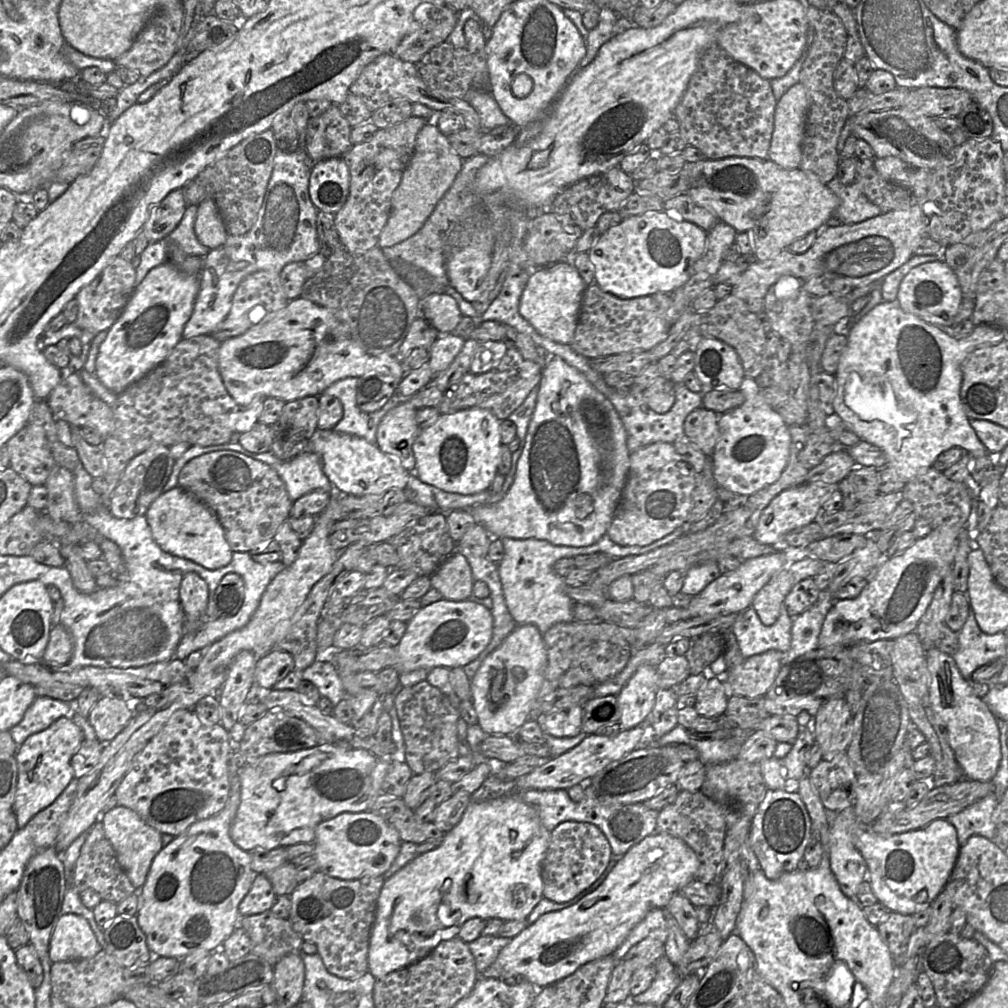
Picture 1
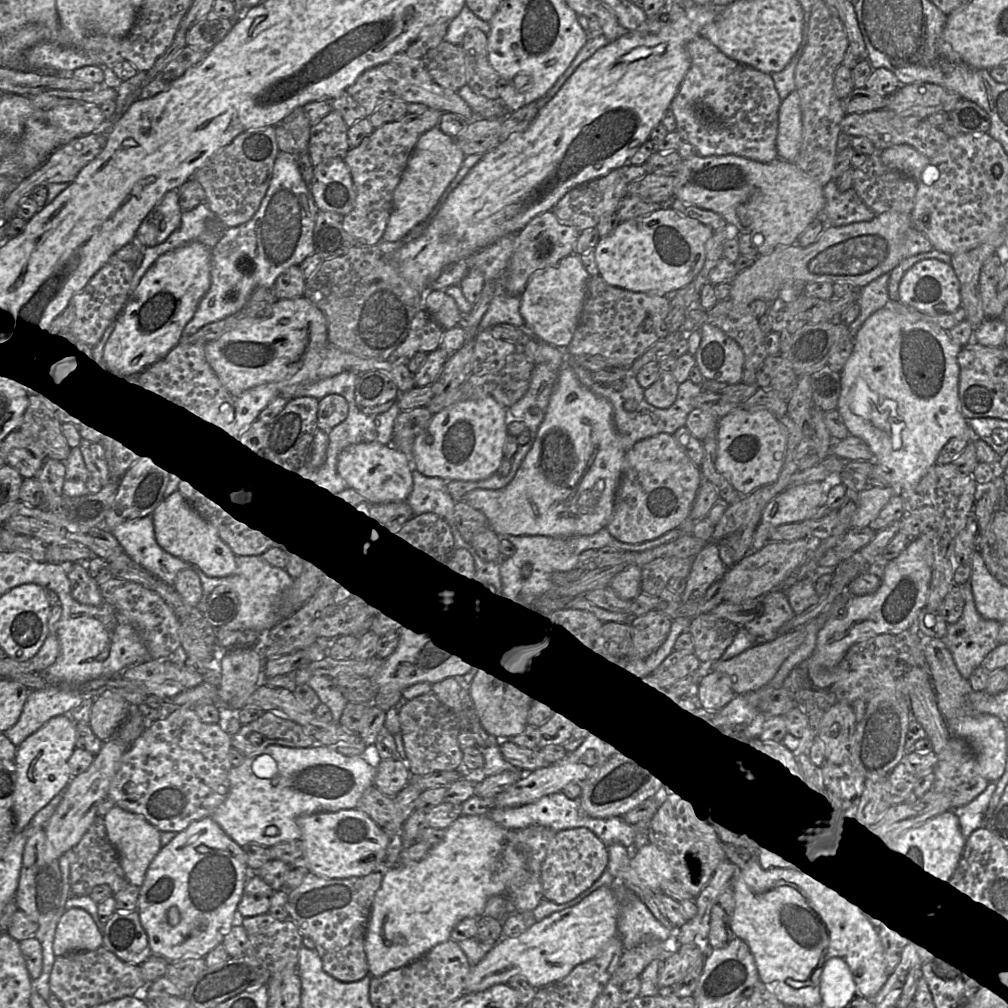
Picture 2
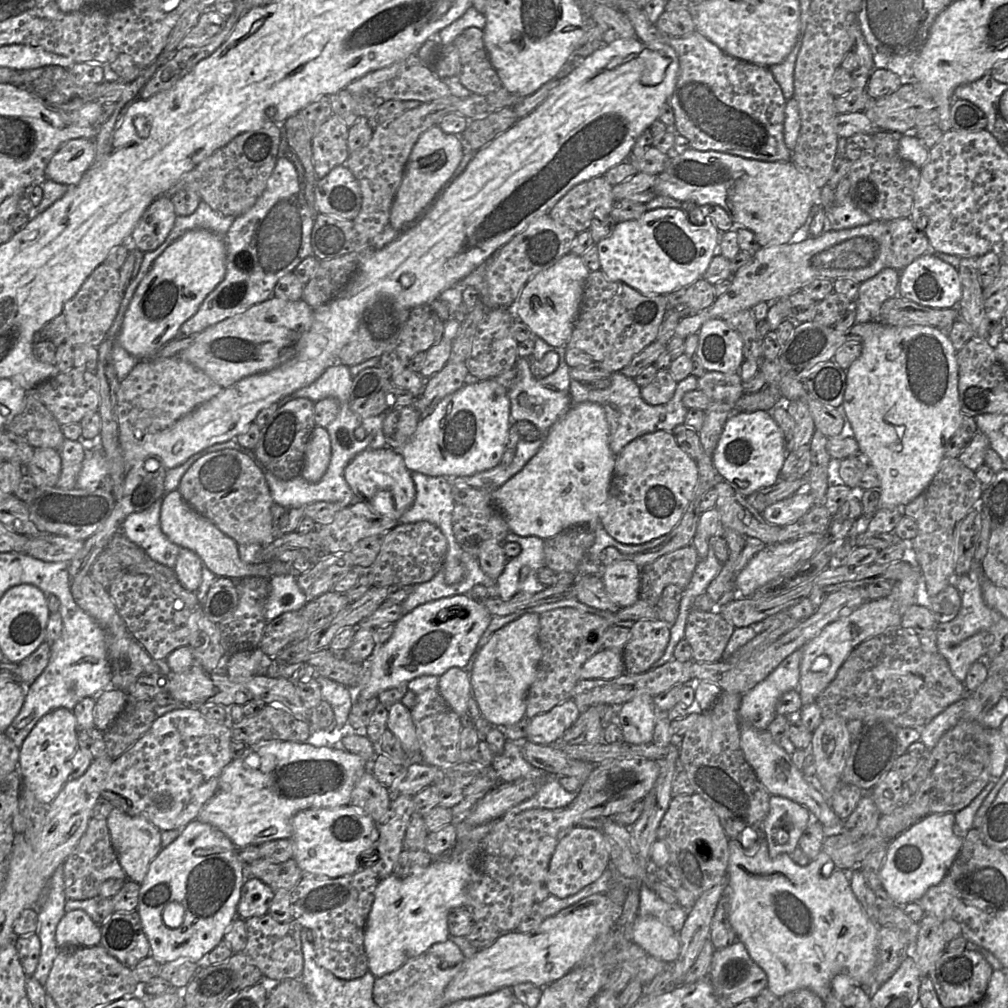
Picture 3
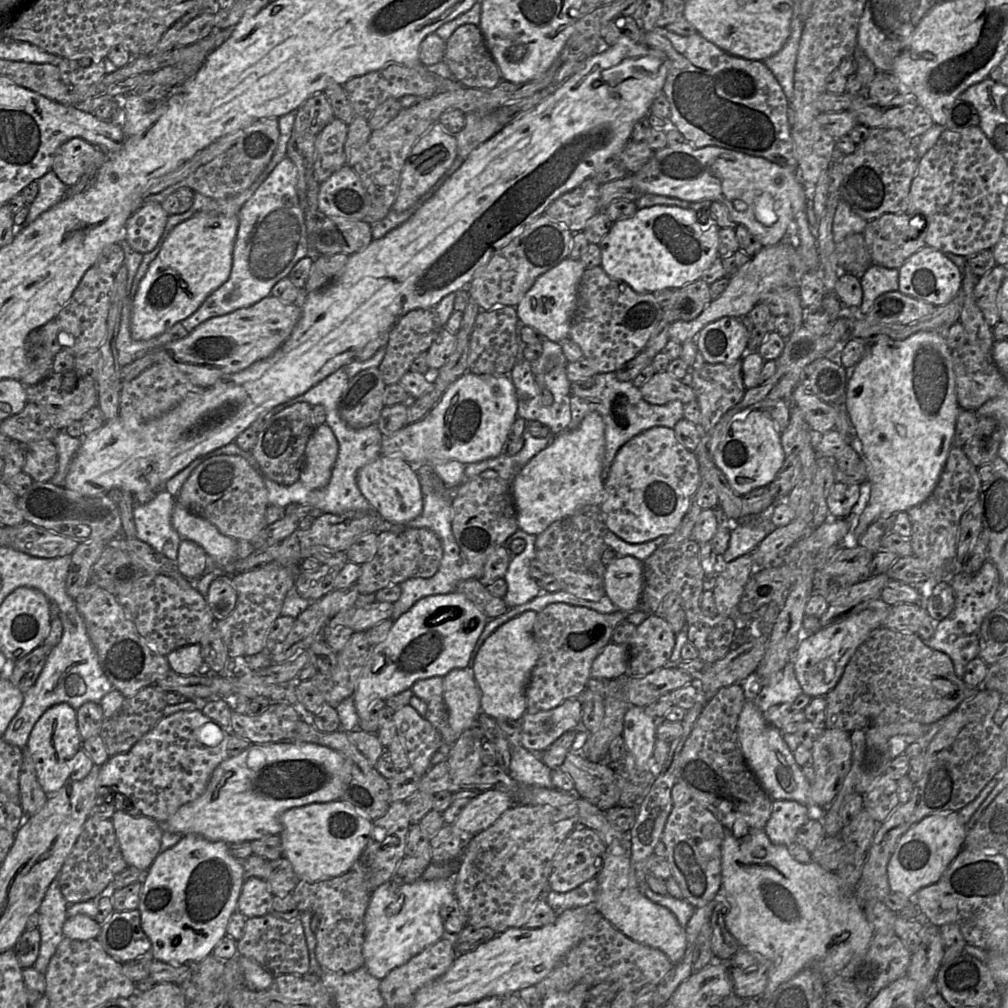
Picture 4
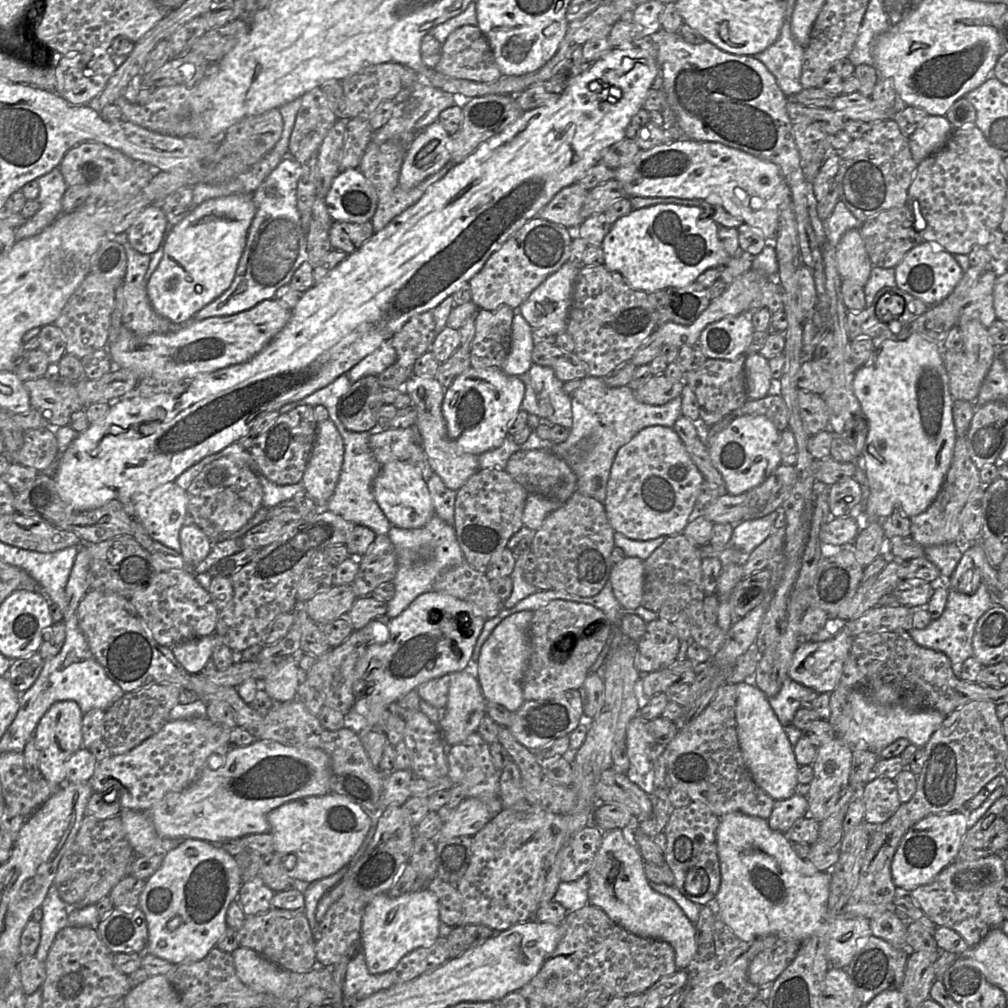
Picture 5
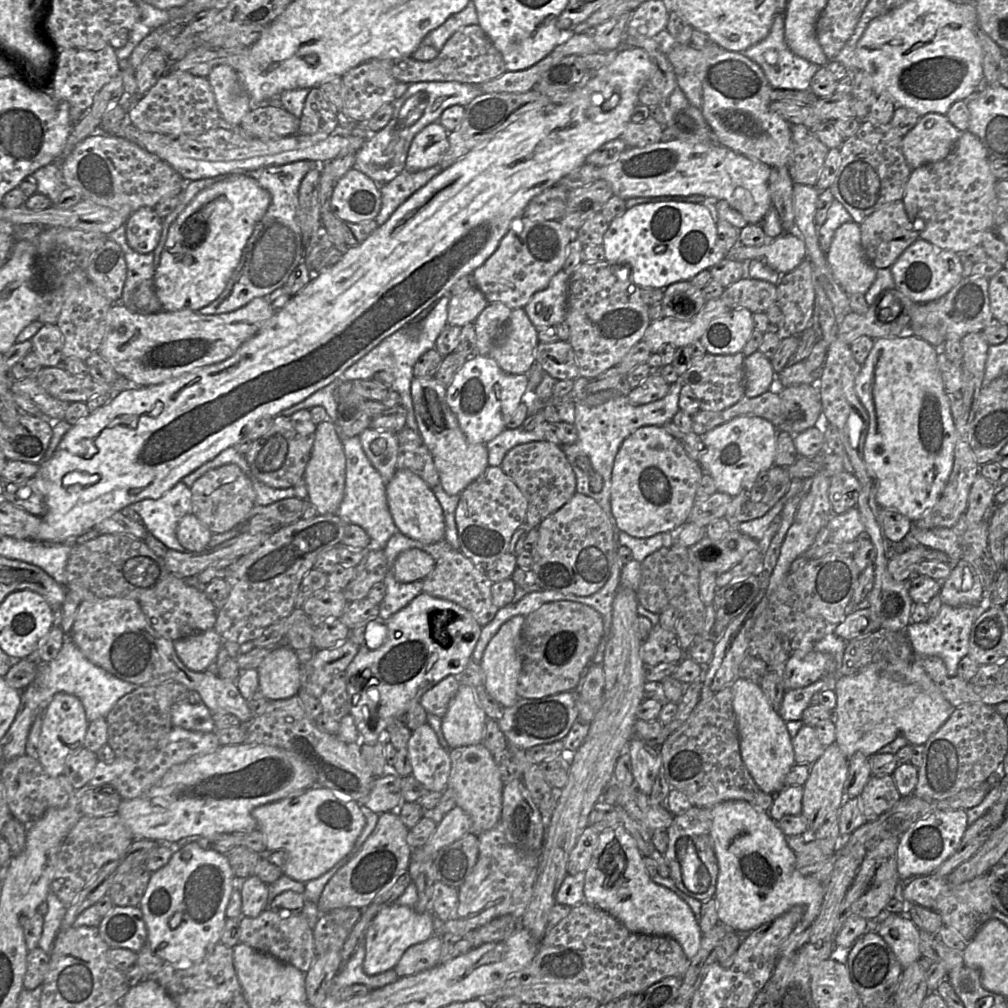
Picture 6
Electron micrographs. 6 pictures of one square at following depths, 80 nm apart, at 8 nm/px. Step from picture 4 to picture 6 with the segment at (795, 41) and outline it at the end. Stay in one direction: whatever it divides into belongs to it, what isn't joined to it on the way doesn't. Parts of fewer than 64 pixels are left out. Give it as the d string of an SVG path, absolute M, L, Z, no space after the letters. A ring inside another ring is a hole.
M785 11L775 15L770 32L762 41L749 47L741 54L761 67L773 89L809 90L813 76L821 68L820 65L813 64L795 55L787 46L785 40Z

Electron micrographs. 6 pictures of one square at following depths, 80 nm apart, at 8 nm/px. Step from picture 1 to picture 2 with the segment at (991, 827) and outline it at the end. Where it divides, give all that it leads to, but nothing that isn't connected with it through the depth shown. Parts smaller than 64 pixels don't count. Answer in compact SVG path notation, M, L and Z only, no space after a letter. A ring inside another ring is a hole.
M989 782L985 790L971 802L952 809L958 818L960 832L965 840L974 830L985 827L985 811L995 788L996 782Z

